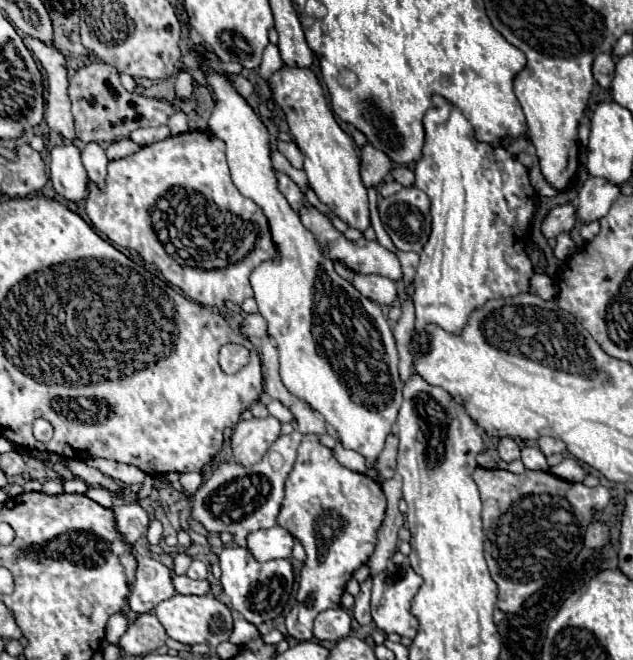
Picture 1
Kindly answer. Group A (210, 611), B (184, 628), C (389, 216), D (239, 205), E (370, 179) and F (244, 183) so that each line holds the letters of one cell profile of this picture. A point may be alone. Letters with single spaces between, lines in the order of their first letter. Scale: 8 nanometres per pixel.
A B
C
D
E
F

